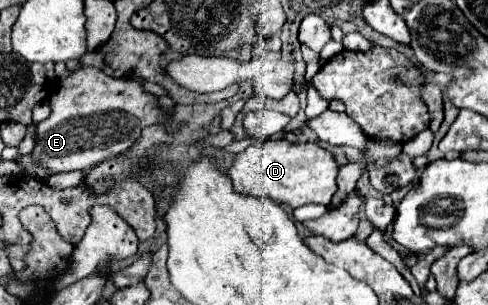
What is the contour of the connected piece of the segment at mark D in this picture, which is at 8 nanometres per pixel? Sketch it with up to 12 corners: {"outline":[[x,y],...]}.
{"outline":[[257,142],[227,170],[241,194],[329,206],[337,162],[317,142]]}

